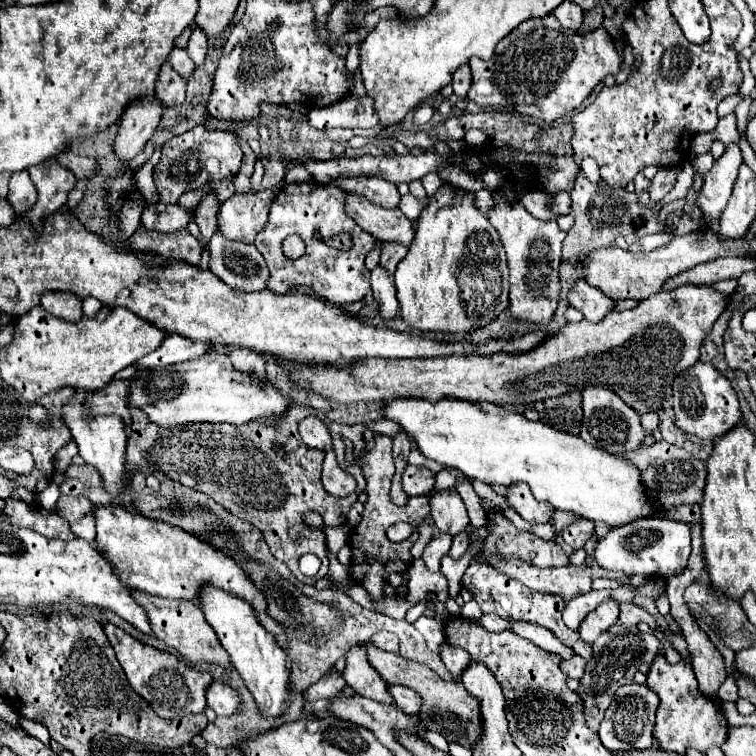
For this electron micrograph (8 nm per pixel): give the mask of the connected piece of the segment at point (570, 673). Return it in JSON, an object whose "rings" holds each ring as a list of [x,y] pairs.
{"rings":[[[574,656],[574,658],[570,658],[570,660],[564,660],[564,662],[562,662],[562,672],[564,672],[568,678],[580,680],[582,674],[586,672],[586,660],[580,658],[580,656]]]}

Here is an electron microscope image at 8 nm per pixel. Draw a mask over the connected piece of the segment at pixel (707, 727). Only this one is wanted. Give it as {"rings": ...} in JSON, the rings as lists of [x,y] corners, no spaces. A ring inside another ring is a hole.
{"rings":[[[656,656],[656,660],[650,666],[646,684],[650,684],[650,688],[660,698],[660,706],[656,710],[654,740],[660,744],[662,750],[686,754],[688,748],[696,748],[698,752],[706,754],[708,748],[720,748],[720,744],[726,742],[728,722],[720,706],[698,690],[698,682],[694,678],[694,672],[690,670],[690,662],[680,660],[678,664],[668,664],[664,656]]]}

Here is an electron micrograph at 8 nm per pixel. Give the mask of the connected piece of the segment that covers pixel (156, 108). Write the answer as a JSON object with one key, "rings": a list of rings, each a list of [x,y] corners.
{"rings":[[[144,98],[128,106],[118,124],[118,134],[114,140],[114,154],[120,166],[128,166],[136,158],[146,142],[152,138],[162,116],[162,104],[158,98]]]}

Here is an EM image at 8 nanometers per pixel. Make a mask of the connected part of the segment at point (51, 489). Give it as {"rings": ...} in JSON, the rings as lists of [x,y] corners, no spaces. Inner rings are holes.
{"rings":[[[51,482],[42,492],[36,494],[36,502],[39,507],[54,512],[57,507],[59,496],[59,488],[54,482]]]}

